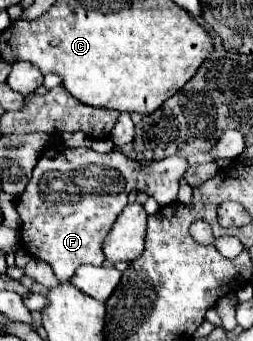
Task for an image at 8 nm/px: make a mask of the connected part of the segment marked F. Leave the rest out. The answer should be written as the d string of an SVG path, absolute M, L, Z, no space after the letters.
M53 143L41 153L33 177L17 203L23 249L31 257L49 263L61 283L69 281L79 265L89 263L99 267L105 263L101 245L113 227L113 221L123 211L127 193L131 189L145 191L155 197L161 207L171 205L177 199L173 183L183 177L185 169L187 159L177 155L141 165L121 151L103 155L93 149L71 149Z

